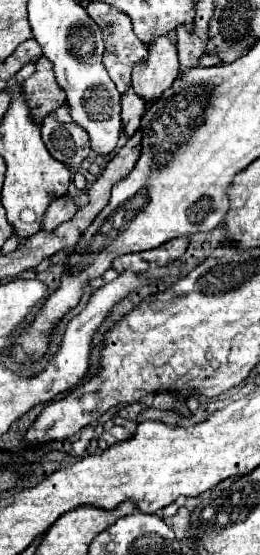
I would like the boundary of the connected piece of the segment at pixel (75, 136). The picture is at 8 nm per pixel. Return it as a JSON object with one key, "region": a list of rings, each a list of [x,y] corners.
{"region":[[[63,105],[57,111],[53,111],[45,121],[43,121],[43,143],[47,147],[47,151],[59,159],[63,165],[67,167],[79,167],[87,157],[89,157],[89,135],[87,131],[83,131],[69,115],[69,107]]]}

